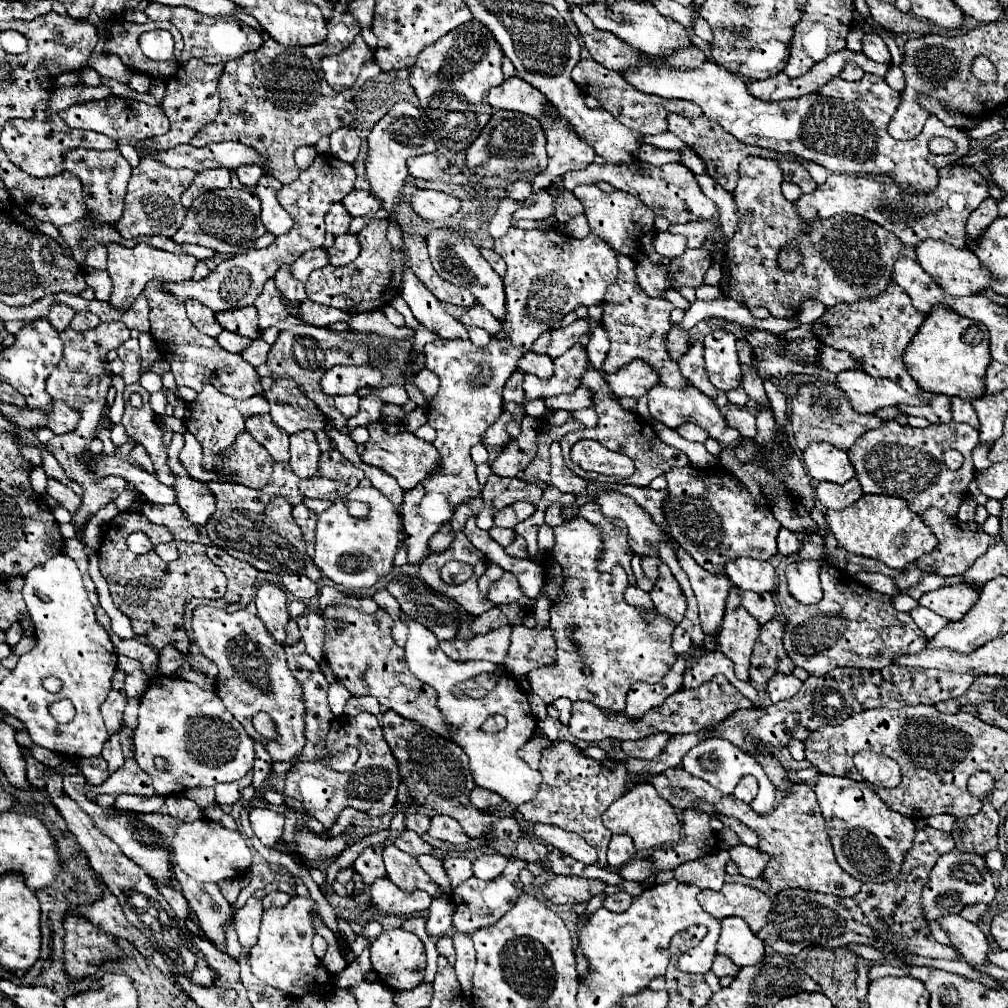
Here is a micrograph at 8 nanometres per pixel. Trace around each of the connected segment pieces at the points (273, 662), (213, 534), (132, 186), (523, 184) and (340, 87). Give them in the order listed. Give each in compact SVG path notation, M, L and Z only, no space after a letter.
M198 607L192 617L192 629L200 651L210 657L220 669L220 675L216 677L216 693L222 699L224 707L254 739L262 735L256 733L252 717L258 711L268 713L276 725L276 739L262 737L270 757L274 761L290 761L292 757L296 757L296 753L300 753L306 743L306 707L302 699L302 685L292 677L286 661L282 659L282 645L278 645L272 635L268 635L262 621L246 609L224 613L216 607Z
M272 499L268 507L262 513L248 513L248 511L214 511L214 515L206 523L206 533L212 539L212 543L220 549L224 549L228 555L242 559L264 573L296 573L306 575L314 583L322 579L320 569L314 565L314 561L308 557L302 531L296 525L292 517L292 507L286 499Z
M152 157L140 159L136 167L132 167L132 177L124 197L124 215L116 223L118 233L124 239L134 239L138 235L164 235L174 237L184 221L184 207L180 203L182 193L192 185L194 175L190 169L172 169Z
M514 181L510 187L506 187L508 197L514 201L526 201L532 195L532 185L528 181Z
M358 35L344 53L324 57L322 71L324 71L328 85L334 91L344 91L354 85L354 81L360 73L360 67L370 59L374 59L374 53L368 49L362 35Z

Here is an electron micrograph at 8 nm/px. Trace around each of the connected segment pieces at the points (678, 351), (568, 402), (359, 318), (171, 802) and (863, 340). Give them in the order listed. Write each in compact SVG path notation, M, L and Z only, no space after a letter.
M676 325L670 329L670 333L666 337L666 351L672 361L678 361L688 351L688 339L690 339L688 331L684 331Z
M580 385L574 393L548 397L544 401L548 409L566 409L566 411L576 411L576 409L592 407L592 391Z
M382 311L352 315L352 319L350 319L348 325L350 325L354 331L358 331L358 333L376 333L376 335L387 339L397 339L400 341L412 339L415 333L414 329L409 326L396 327L392 325Z
M170 795L170 797L166 797L166 809L168 809L168 813L172 817L178 817L182 821L194 821L194 819L202 817L200 807L192 799L188 799L184 795Z
M888 283L886 291L878 297L856 299L854 303L838 303L834 307L826 307L824 315L812 325L812 333L828 347L850 351L864 365L864 371L868 375L886 377L898 383L910 395L918 395L920 387L910 377L902 355L924 319L926 317L912 307L910 297L896 283Z

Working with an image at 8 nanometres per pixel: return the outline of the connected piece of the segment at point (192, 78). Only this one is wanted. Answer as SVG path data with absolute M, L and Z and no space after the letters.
M190 59L182 65L182 73L176 79L169 81L166 86L166 97L162 101L164 113L170 117L170 131L160 137L152 137L142 141L138 147L146 153L154 151L168 151L170 147L190 143L190 139L208 123L212 123L220 111L220 93L218 93L218 79L222 75L224 65L210 65L198 59Z

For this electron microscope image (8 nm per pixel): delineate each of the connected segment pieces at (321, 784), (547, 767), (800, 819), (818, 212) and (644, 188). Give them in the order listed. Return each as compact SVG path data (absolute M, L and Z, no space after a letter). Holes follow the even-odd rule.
M360 713L356 717L342 715L333 721L335 722L332 723L330 733L326 737L326 747L330 751L338 753L340 749L354 745L360 751L360 759L358 759L354 771L336 773L336 771L320 765L318 761L300 763L288 771L286 789L284 789L284 795L298 799L306 807L306 813L324 825L326 833L332 829L332 825L336 823L336 817L346 807L354 807L372 817L380 817L380 815L388 813L388 809L396 801L396 793L398 793L398 785L400 785L396 759L392 757L392 753L388 753L388 745L384 745L384 737L382 737L382 727L374 715L370 715L370 713Z
M552 743L548 749L544 749L540 759L542 773L542 785L532 801L520 805L516 811L520 817L528 823L548 823L556 825L564 831L578 833L590 847L598 851L602 869L608 867L606 863L606 847L612 837L612 833L602 825L602 813L626 791L624 785L628 781L628 773L622 765L622 761L610 771L602 767L598 761L592 761L580 753L578 747L572 743Z
M682 767L678 769L668 769L668 773L660 773L660 777L648 777L646 783L652 783L656 791L668 799L674 807L688 809L696 797L702 801L712 801L716 809L724 815L732 815L744 825L748 825L752 831L758 833L758 851L766 853L770 861L766 863L762 871L762 879L770 885L774 891L782 891L788 887L800 887L808 891L818 891L818 893L830 893L838 897L854 897L860 889L860 881L850 877L846 871L840 869L840 865L834 859L828 835L826 835L826 821L820 813L820 805L816 801L816 793L806 785L806 783L794 783L784 799L778 803L778 807L770 815L758 815L750 809L750 805L738 801L734 795L720 793L706 781L696 781L684 773ZM672 781L676 781L676 789L672 789Z
M954 165L940 171L938 189L928 195L902 193L898 185L878 183L872 177L850 177L832 173L828 175L824 185L818 185L814 189L814 193L802 195L798 201L794 201L794 207L802 221L808 225L814 219L828 219L838 213L852 213L882 225L910 247L916 247L916 243L924 239L940 239L962 249L966 243L966 219L986 197L986 179L970 165Z
M596 157L594 163L588 165L586 169L566 173L564 189L572 191L576 185L600 183L600 181L606 181L614 189L634 195L646 207L650 207L656 215L666 217L670 223L688 223L688 221L696 221L696 219L718 217L718 209L716 209L714 201L704 197L704 193L700 191L700 187L694 181L692 171L688 167L684 167L682 163L670 163L670 165L662 165L662 167L644 165L642 161L632 161L628 165L612 165L612 163L604 163L602 157Z

